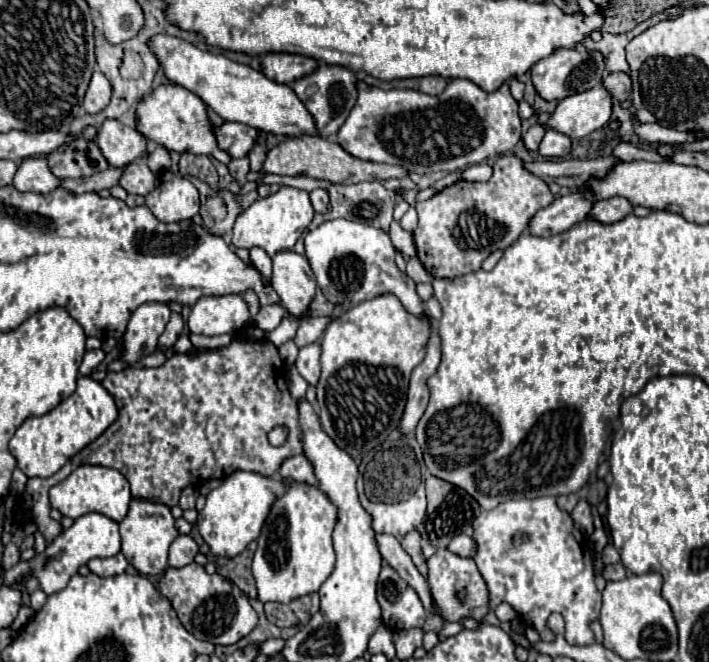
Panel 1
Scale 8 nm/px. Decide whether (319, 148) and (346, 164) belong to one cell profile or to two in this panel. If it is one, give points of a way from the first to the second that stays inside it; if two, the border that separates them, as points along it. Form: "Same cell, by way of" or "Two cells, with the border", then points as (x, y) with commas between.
Same cell, by way of (330, 163)

